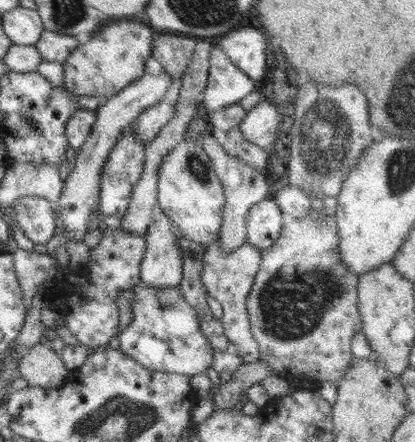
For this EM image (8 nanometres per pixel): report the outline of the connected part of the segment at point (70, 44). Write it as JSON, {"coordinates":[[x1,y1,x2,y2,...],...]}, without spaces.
{"coordinates":[[45,30,35,44,35,49,41,54,42,60,64,64,78,45,77,37]]}

